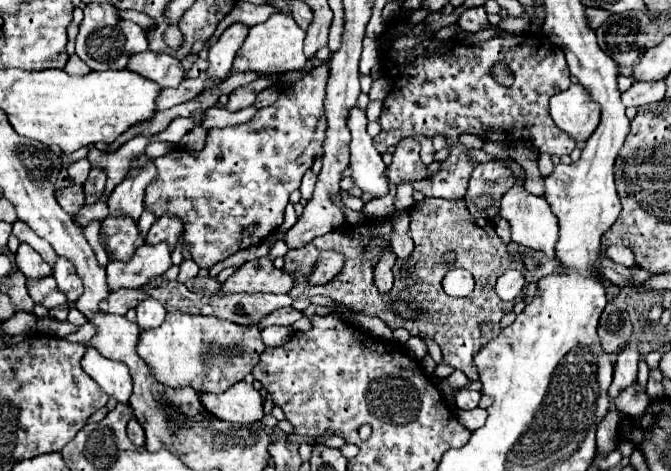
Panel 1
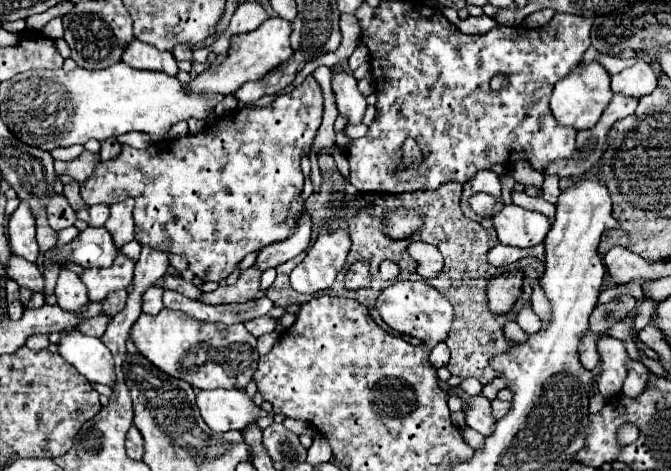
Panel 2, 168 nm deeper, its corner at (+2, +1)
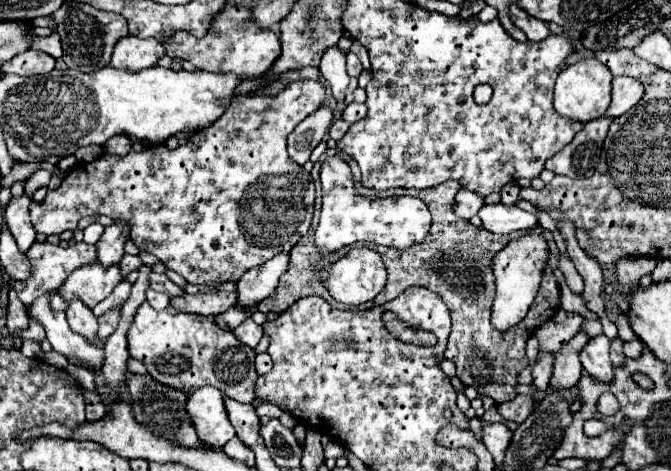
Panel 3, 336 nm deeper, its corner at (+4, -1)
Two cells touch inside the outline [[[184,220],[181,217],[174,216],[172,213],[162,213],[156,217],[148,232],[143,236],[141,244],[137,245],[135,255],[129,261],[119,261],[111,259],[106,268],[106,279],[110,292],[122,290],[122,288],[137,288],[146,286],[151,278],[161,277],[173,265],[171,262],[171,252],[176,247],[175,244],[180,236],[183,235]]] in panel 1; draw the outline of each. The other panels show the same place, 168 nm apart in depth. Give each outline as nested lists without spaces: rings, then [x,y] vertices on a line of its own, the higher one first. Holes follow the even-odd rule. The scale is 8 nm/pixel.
[[[167,210],[161,216],[156,217],[155,223],[143,236],[142,242],[150,245],[167,243],[170,250],[173,251],[178,238],[183,235],[183,231],[184,220]]]
[[[141,242],[131,260],[111,259],[104,268],[110,292],[146,286],[151,278],[161,277],[173,265],[171,252],[167,243],[150,245]]]

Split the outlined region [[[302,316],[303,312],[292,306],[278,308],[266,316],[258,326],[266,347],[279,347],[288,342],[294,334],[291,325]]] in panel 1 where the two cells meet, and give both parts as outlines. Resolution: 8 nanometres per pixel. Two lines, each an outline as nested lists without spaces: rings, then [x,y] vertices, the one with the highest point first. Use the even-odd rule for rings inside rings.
[[[288,306],[278,308],[277,311],[271,312],[270,316],[266,316],[264,321],[259,324],[259,329],[264,330],[267,326],[287,326],[291,327],[294,322],[297,322],[303,316],[303,312],[295,309],[295,307]]]
[[[267,326],[260,330],[266,347],[279,347],[291,339],[294,330],[287,326]]]

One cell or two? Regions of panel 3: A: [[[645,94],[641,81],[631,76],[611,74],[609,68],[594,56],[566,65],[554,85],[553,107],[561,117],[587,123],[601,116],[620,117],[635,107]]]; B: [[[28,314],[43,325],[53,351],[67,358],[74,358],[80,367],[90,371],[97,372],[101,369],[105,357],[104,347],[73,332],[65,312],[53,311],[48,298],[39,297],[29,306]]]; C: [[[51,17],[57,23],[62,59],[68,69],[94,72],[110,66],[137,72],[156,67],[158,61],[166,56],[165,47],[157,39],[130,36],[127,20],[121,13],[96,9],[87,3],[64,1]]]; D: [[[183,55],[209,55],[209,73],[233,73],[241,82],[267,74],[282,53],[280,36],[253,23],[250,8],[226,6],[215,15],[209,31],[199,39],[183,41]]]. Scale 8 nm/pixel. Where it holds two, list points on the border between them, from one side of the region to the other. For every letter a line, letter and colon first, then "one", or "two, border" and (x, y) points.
A: two, border (615, 75), (611, 79), (611, 99), (604, 115)
B: one
C: two, border (129, 36), (122, 37), (112, 48), (110, 65)
D: one

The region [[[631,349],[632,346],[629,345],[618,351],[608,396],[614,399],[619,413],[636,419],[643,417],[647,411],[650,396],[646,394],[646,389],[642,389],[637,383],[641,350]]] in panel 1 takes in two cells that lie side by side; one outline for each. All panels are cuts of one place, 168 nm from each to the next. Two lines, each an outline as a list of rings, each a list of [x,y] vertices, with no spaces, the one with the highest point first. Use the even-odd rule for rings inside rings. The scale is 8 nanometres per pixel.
[[[632,346],[618,351],[617,362],[614,364],[613,381],[609,387],[608,396],[617,399],[621,392],[637,383],[637,367],[641,350],[631,350]]]
[[[638,383],[629,389],[621,392],[621,395],[614,399],[615,406],[619,413],[630,416],[633,419],[643,417],[650,403],[650,396],[646,394],[646,389],[642,389]]]

